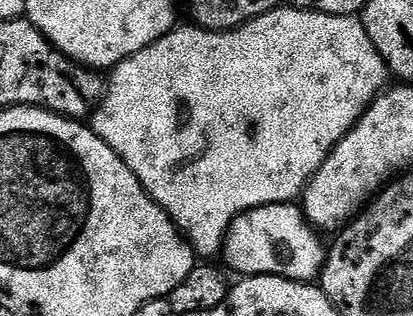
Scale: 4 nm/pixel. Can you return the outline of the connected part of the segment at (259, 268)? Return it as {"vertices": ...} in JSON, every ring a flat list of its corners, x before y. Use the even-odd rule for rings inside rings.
{"vertices":[[280,202,260,206,243,212,229,225,223,247,224,265,237,276,274,274,292,282,312,283,320,279,321,269,325,267,327,246,321,243,320,237,322,235,305,219,300,205]]}

